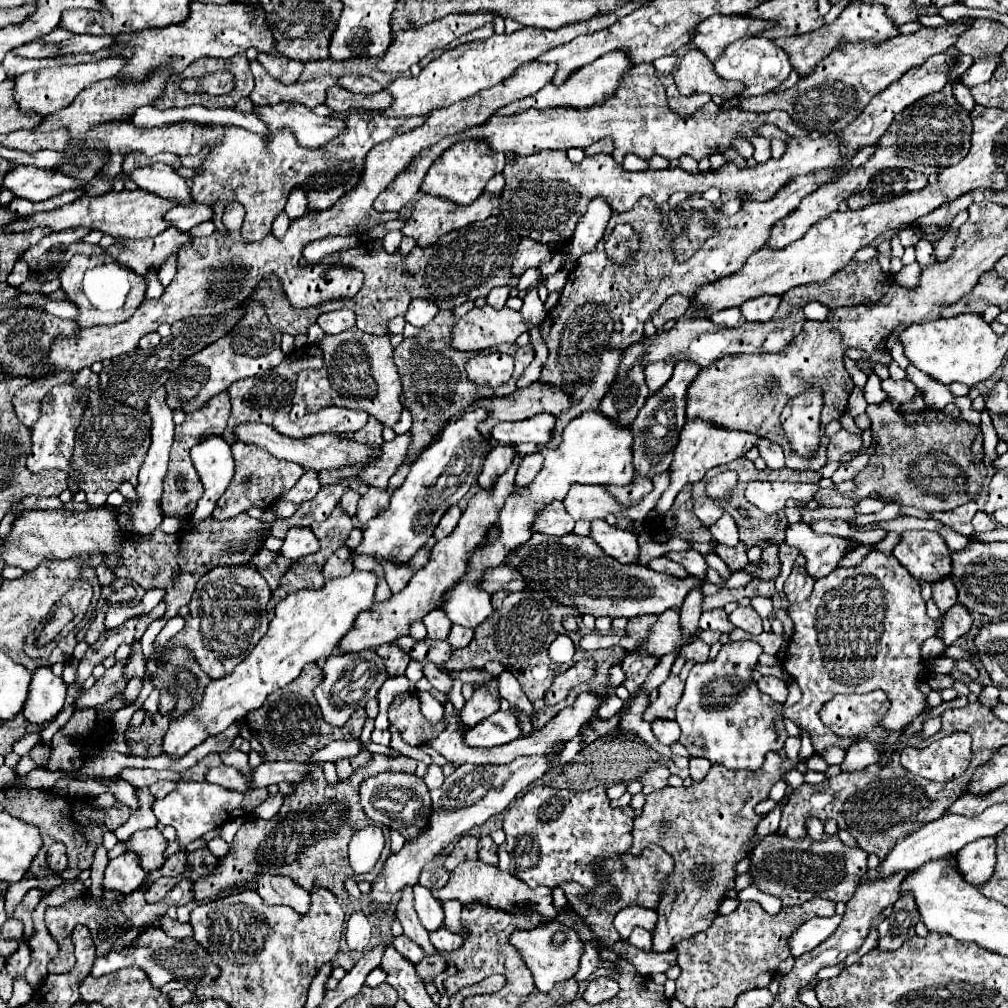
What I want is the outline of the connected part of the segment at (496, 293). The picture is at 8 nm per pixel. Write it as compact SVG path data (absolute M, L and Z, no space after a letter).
M507 285L493 289L493 291L487 295L487 305L493 307L493 309L503 309L503 307L505 307L505 301L507 301L507 297L509 297L509 293L511 293L511 289L513 289L513 287L507 287Z

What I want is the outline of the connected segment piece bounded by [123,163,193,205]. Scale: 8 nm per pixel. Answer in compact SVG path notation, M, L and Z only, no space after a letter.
M151 163L151 165L145 165L145 167L137 167L129 173L125 173L123 179L125 181L131 179L131 181L137 183L137 187L153 191L153 193L167 197L167 199L175 199L181 205L193 203L189 187L185 185L185 179L179 177L165 163Z

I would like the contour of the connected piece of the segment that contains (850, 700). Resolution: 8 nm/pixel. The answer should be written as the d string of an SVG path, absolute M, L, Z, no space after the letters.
M871 691L867 695L833 697L831 701L827 701L821 707L819 717L839 737L861 737L861 739L869 739L869 741L875 741L875 743L883 741L883 745L887 749L891 743L895 743L901 737L901 731L885 731L885 729L881 729L879 721L885 717L887 709L889 709L887 695L883 691Z

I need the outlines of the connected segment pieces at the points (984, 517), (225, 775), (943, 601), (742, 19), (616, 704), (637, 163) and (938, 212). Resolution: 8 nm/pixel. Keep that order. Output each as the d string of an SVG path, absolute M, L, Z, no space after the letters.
M977 513L975 519L973 519L973 527L975 527L977 533L983 533L983 531L993 531L993 529L997 529L997 523L995 523L995 519L993 519L991 515L987 515L987 513Z
M227 765L209 769L207 775L205 775L205 781L207 783L217 783L217 785L227 787L227 789L239 789L239 791L247 787L247 779L237 769L227 767Z
M945 577L945 579L937 581L937 583L933 583L933 601L939 607L941 617L945 615L945 611L949 607L953 607L957 603L957 589L955 589L951 577Z
M713 15L695 27L689 43L705 53L709 61L715 61L729 43L757 35L767 27L771 27L769 21L749 19L745 15Z
M607 695L601 703L601 707L597 709L597 717L601 719L611 719L613 715L617 715L623 707L623 701L617 697L617 695Z
M627 155L625 161L623 161L623 167L627 171L647 171L649 163L647 163L647 159L641 159L637 155Z
M975 189L973 193L965 193L957 201L949 201L949 203L941 205L939 209L935 209L933 213L929 213L927 217L921 217L917 223L913 223L913 227L925 225L925 223L927 225L935 223L935 225L941 225L942 228L949 227L959 211L965 211L971 203L979 203L983 199L991 199L991 195L995 195L995 193L999 193L999 191L995 191L995 189Z

